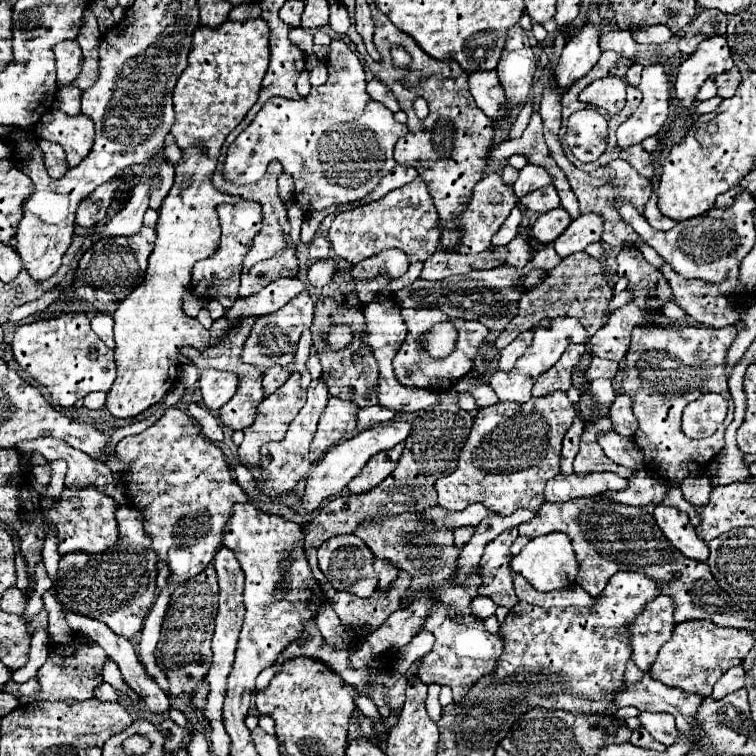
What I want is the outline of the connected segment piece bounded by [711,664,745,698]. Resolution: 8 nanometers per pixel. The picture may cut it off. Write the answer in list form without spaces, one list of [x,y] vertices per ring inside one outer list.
[[[737,664],[737,666],[729,668],[729,670],[721,676],[721,680],[715,684],[711,696],[713,696],[713,698],[723,698],[723,696],[727,696],[731,690],[739,690],[739,688],[743,686],[743,682],[745,682],[745,670],[743,670],[741,664]]]

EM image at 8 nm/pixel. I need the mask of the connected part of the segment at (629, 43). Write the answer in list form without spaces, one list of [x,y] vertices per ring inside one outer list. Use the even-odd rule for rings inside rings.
[[[613,30],[613,32],[601,34],[599,46],[601,46],[601,50],[613,50],[625,58],[635,58],[635,54],[637,54],[637,42],[633,40],[631,32],[627,32],[627,30]]]

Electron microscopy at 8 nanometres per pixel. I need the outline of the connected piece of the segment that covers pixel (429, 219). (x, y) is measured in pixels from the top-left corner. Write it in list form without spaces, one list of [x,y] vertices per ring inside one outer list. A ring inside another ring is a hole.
[[[417,176],[413,182],[391,190],[377,202],[339,214],[329,228],[329,242],[335,254],[351,264],[389,248],[403,250],[411,262],[425,262],[439,248],[441,224],[427,186]]]

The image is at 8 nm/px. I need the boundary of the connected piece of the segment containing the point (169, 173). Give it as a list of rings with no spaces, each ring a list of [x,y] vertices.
[[[163,162],[163,164],[161,164],[161,170],[159,170],[159,176],[157,176],[155,182],[153,182],[149,206],[155,208],[155,210],[159,210],[159,206],[163,204],[163,200],[165,200],[165,196],[167,196],[167,192],[171,190],[171,186],[173,186],[173,166]]]

